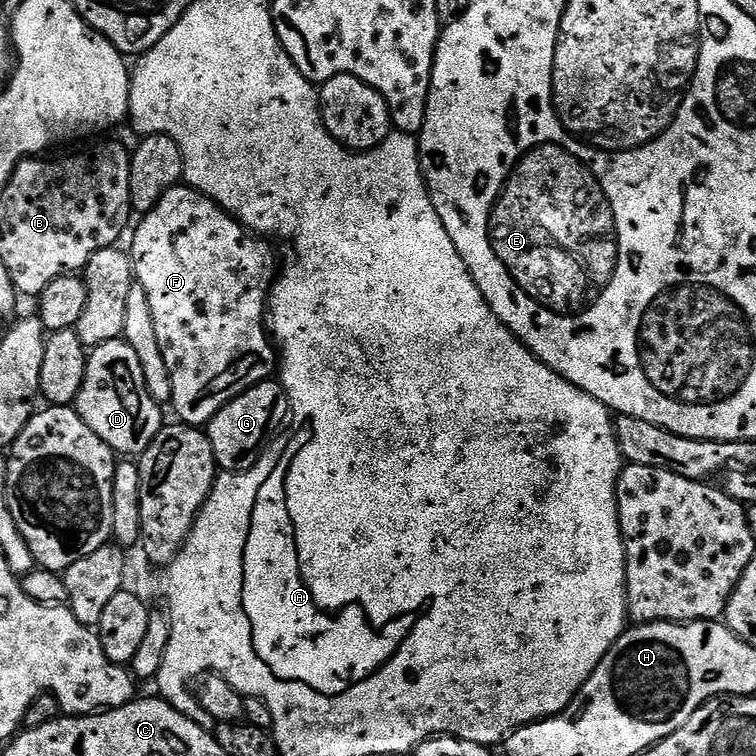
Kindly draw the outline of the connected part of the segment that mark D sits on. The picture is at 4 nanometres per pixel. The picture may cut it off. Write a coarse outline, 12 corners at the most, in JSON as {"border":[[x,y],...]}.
{"border":[[123,339],[88,352],[75,409],[124,458],[166,423]]}

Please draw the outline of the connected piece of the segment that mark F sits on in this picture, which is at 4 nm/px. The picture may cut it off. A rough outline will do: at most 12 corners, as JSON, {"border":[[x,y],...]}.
{"border":[[187,186],[131,233],[171,407],[277,371],[269,241]]}

